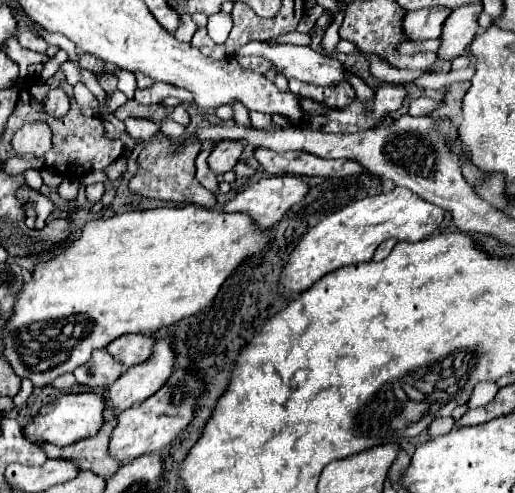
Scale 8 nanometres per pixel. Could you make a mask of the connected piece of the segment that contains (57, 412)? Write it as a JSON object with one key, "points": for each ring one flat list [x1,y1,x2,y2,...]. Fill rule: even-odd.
{"points":[[68,393,68,395,60,395,54,401,50,401,48,405,44,405,40,409,40,413,24,427,24,435,34,441,34,443,42,443,42,441,50,441,54,445,72,445,80,439,92,437,100,431,100,427,104,425,104,417,102,413,106,411,106,399,102,393]]}

